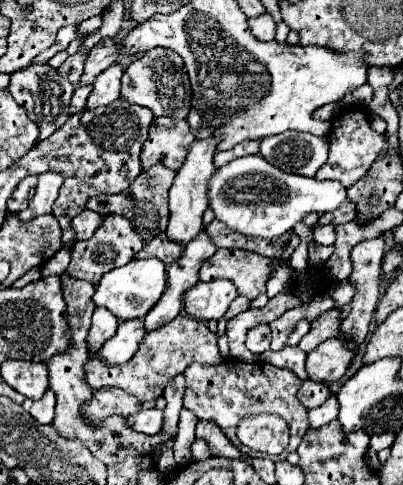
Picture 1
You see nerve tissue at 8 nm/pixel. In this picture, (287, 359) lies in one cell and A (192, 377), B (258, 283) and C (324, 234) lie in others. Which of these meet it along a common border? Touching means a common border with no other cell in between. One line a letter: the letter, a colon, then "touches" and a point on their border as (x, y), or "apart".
A: touches (281, 367)
B: apart
C: apart

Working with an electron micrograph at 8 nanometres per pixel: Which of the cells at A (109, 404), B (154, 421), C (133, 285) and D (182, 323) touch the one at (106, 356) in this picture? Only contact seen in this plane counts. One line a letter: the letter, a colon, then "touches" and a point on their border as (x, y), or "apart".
A: apart
B: apart
C: touches (131, 319)
D: touches (122, 363)

